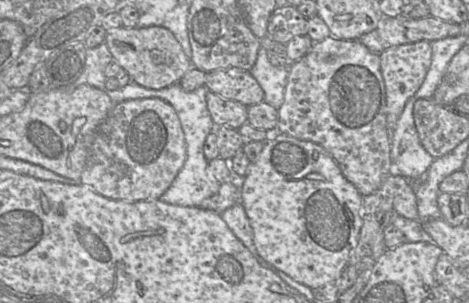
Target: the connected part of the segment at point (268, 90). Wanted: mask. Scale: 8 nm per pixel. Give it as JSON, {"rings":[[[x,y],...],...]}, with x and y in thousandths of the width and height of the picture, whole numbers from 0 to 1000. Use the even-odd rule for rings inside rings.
{"rings":[[[554,158],[548,198],[531,241],[563,300],[563,337],[595,360],[606,333],[606,304],[618,218],[582,218],[571,195],[571,165]]]}

